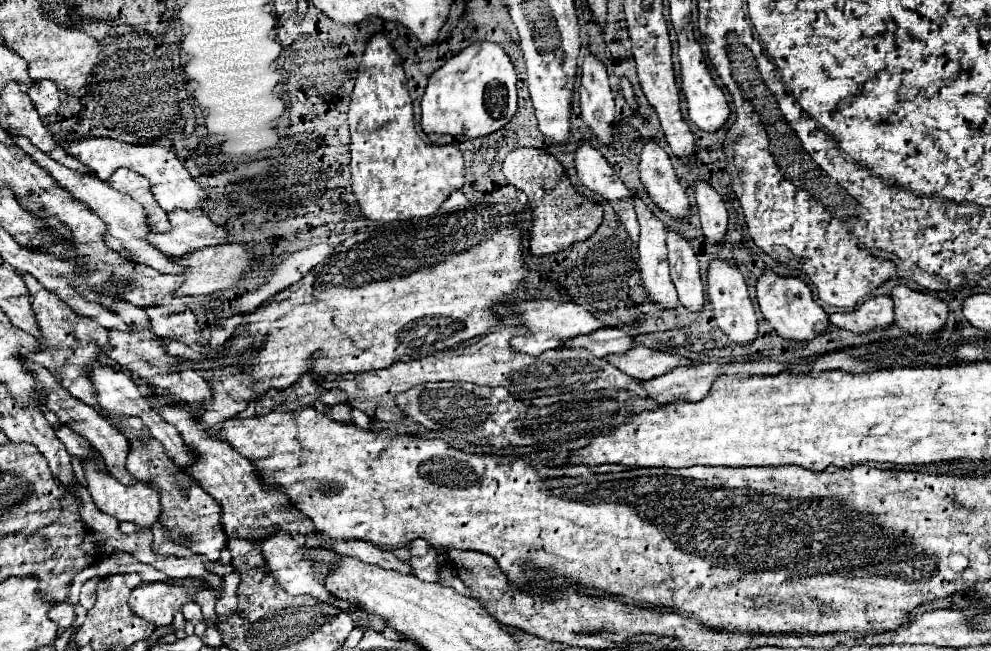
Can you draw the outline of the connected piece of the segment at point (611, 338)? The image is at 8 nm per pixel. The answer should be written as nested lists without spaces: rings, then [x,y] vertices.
[[[600,328],[592,334],[568,340],[560,348],[586,348],[596,358],[606,358],[608,354],[624,354],[632,344],[636,344],[636,338],[628,336],[622,328]]]

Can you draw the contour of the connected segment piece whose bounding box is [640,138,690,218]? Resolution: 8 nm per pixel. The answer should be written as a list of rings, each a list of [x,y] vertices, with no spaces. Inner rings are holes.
[[[648,140],[640,152],[640,180],[648,190],[648,196],[670,216],[688,216],[688,196],[680,186],[678,176],[670,164],[668,154],[656,140]]]

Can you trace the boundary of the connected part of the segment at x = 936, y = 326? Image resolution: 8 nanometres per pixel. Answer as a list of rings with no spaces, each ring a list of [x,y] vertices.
[[[898,284],[892,290],[892,300],[894,320],[910,334],[920,334],[920,338],[932,340],[946,324],[948,306],[932,294],[916,292]]]

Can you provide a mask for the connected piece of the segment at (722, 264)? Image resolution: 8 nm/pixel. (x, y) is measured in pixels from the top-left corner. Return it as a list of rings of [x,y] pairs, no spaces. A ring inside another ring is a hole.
[[[712,260],[708,264],[708,300],[714,308],[714,316],[718,326],[726,332],[726,336],[732,342],[738,344],[750,344],[756,338],[756,312],[752,306],[752,300],[748,296],[748,288],[746,288],[746,280],[742,276],[742,272],[738,270],[738,266],[734,266],[728,260]]]

